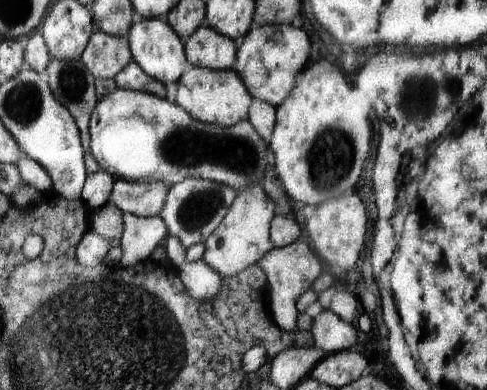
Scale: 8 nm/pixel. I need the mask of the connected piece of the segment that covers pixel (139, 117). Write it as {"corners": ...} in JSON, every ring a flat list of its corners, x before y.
{"corners":[[117,87,114,92,110,92,108,96,104,96,102,100,98,101,96,104,96,108,92,110,92,114,90,115,89,122,89,133,90,133,90,150,92,152,92,156,94,156,94,160,98,163,99,168,105,170,105,172,96,171,94,174,87,174,86,180,83,186,83,191,81,192,81,199,87,205,89,212,94,212,96,209,103,207,108,204,108,198,110,198,110,192,112,192,112,186,114,186,114,182,117,179,124,179,129,181,140,181,144,182,144,184,152,181,160,181,163,182,168,188,174,186,177,182,184,180,185,178,192,177,195,179,208,179,212,182,216,182,218,184,224,184,224,186,229,186,230,188,234,188,236,191,242,190,244,187,251,187,254,184,259,184,260,180,264,178,264,172,267,171,269,167,268,159,268,146,266,146,266,142,260,138,256,134,254,130,254,126,250,124,248,119,242,120,240,124,236,124,236,126,223,127,220,125,200,122,196,120,193,116,190,116,186,110,182,107,178,106,176,103,171,104,167,99,161,99,157,96,152,96,152,94,148,94,147,92,140,92,130,89,121,89]]}

